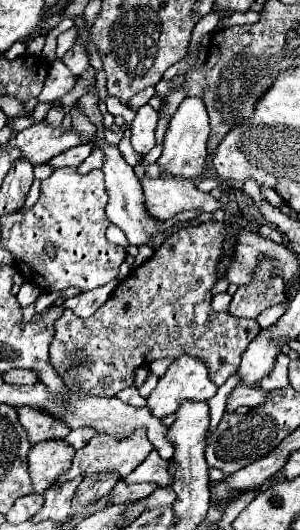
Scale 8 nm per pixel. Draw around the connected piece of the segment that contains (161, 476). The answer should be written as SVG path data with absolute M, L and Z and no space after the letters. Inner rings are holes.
M154 450L146 456L146 460L136 466L126 478L126 484L138 484L138 482L156 482L160 488L166 488L172 484L172 478L168 478L168 462L158 456Z

